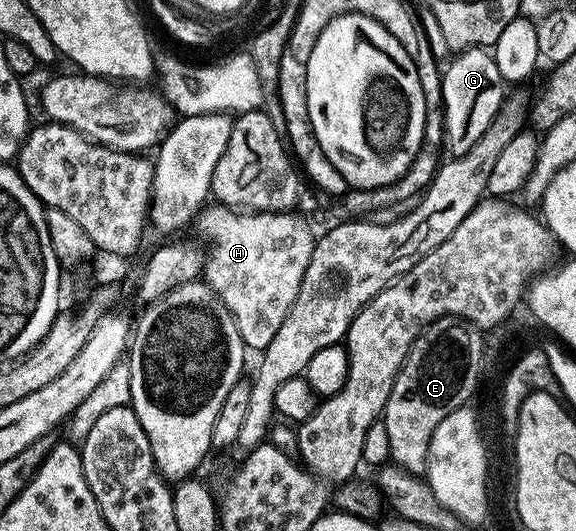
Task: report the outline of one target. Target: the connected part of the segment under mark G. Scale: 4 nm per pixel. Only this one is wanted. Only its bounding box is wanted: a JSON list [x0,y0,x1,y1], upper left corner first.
[441,47,505,156]

